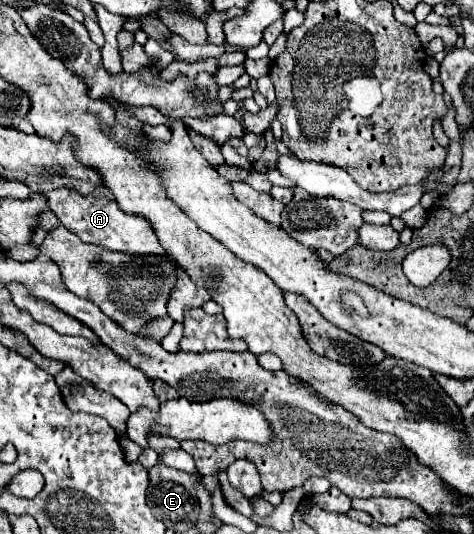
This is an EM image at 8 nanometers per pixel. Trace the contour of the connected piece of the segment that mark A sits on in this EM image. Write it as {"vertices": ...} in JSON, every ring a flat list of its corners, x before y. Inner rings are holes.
{"vertices":[[98,187,88,197,82,197,74,189,54,189,44,195,48,197,50,209,60,219,60,223,72,233,76,233,84,243,98,245,108,251,128,253,132,257,170,257,168,251,160,247,160,241,156,239,152,225,146,219,140,219,140,215,124,215,116,199,112,199,112,193,104,191,104,187]]}

